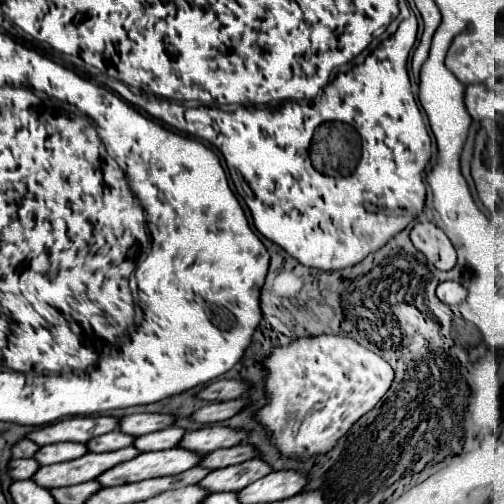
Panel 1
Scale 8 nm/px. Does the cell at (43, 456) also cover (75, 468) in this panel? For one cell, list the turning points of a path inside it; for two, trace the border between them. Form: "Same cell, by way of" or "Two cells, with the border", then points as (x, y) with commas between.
Two cells, with the border (41, 466), (63, 463), (66, 461), (70, 461), (70, 459), (77, 459), (82, 457), (82, 455), (86, 455), (86, 453), (89, 452)

